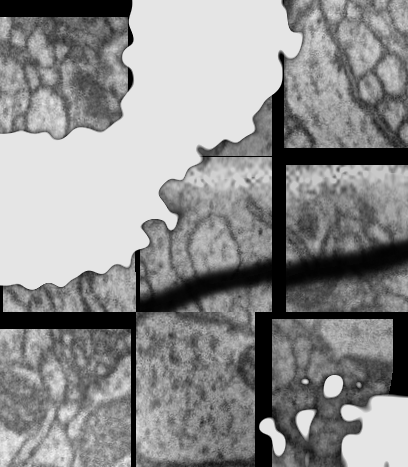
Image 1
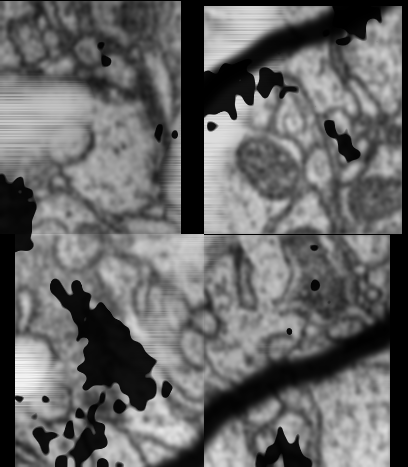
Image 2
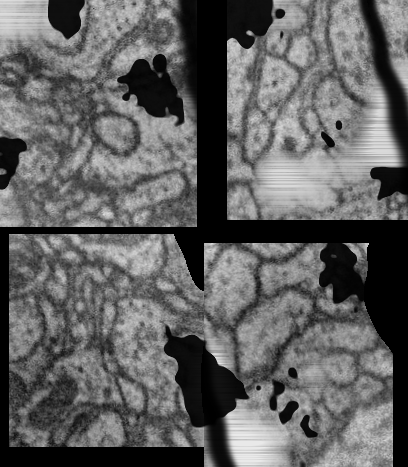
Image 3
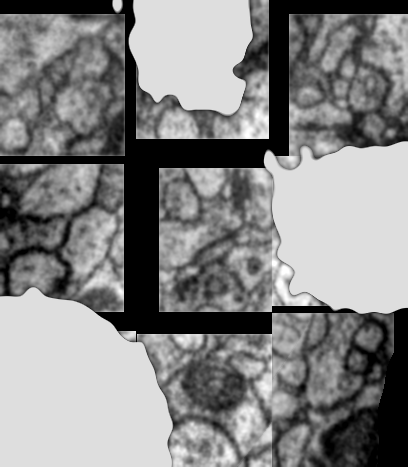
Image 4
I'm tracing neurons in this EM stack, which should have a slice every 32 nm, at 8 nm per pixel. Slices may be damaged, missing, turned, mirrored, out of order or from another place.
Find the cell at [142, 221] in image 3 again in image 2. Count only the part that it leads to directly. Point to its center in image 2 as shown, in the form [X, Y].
[88, 51]

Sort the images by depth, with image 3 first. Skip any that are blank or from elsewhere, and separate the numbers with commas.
3, 1, 4, 2

